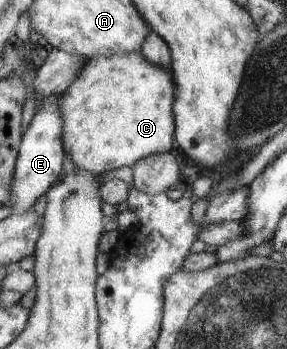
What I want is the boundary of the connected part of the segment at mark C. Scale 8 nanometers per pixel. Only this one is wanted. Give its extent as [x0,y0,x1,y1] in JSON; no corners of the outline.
[60,51,175,174]

